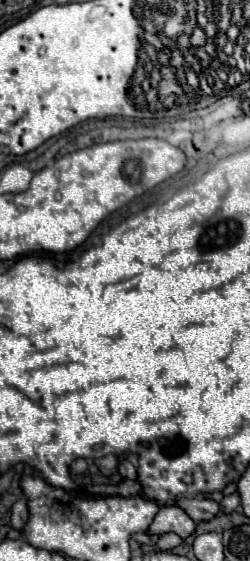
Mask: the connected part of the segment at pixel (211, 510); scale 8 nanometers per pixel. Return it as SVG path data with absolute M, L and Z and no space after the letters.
M182 498L182 500L174 500L172 506L180 506L194 522L204 522L204 520L212 520L218 512L220 506L214 500L198 500L198 498Z

